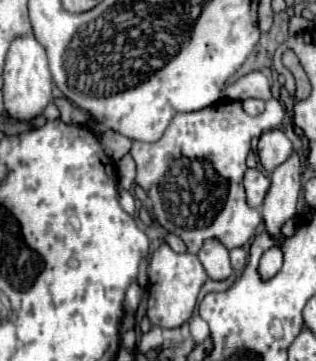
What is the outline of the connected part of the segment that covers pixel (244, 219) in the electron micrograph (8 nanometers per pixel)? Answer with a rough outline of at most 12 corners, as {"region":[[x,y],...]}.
{"region":[[220,101],[133,141],[136,185],[188,253],[242,247],[250,143],[284,107]]}

